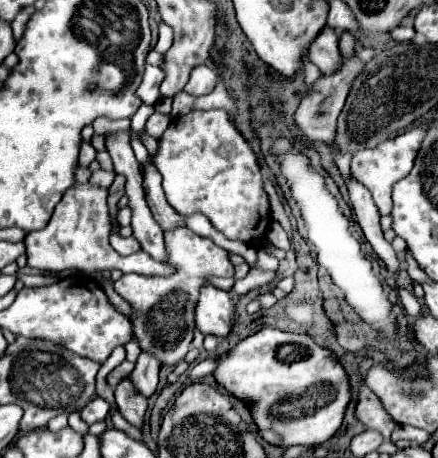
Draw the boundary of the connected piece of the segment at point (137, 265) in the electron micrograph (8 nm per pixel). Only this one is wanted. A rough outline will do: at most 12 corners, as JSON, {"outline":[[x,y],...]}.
{"outline":[[90,170],[46,228],[24,238],[30,268],[172,274],[140,250],[110,244],[108,190]]}

